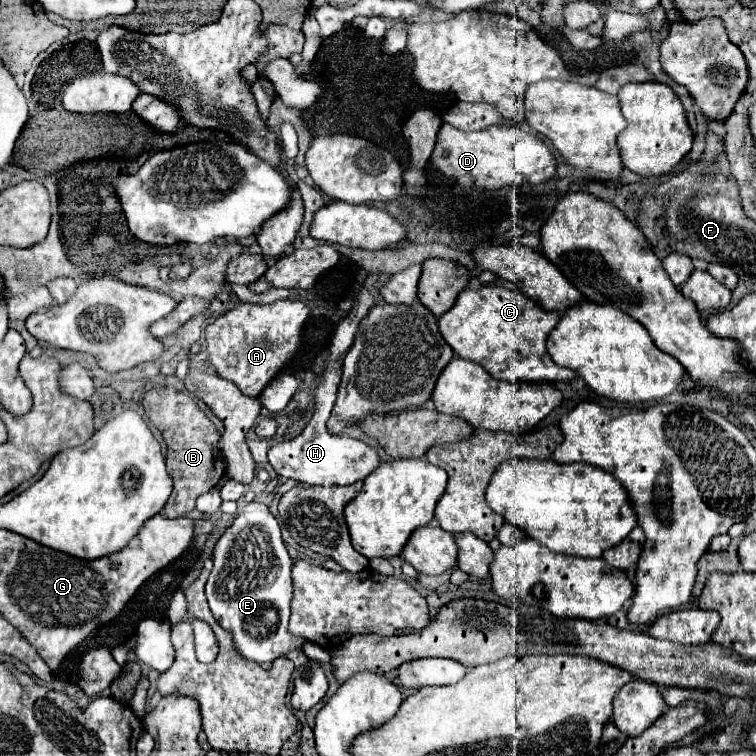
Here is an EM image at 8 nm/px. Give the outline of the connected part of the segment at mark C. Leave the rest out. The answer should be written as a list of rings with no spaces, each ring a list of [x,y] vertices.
[[[482,285],[480,289],[464,289],[454,307],[438,319],[438,327],[458,357],[480,363],[496,379],[558,383],[578,377],[572,369],[556,365],[546,353],[548,331],[552,331],[558,321],[560,315],[556,311],[544,311],[520,291]]]

